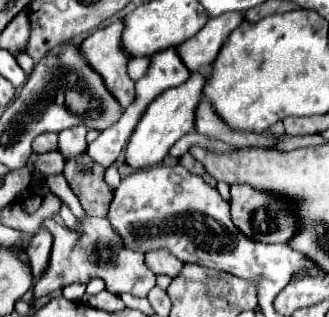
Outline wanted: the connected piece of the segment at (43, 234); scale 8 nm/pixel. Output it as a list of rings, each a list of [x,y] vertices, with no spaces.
[[[41,227],[39,233],[31,239],[31,243],[27,247],[29,265],[31,265],[31,273],[35,279],[39,279],[43,275],[43,271],[47,269],[51,249],[53,249],[53,237],[51,237],[51,233],[47,233],[47,229]]]

